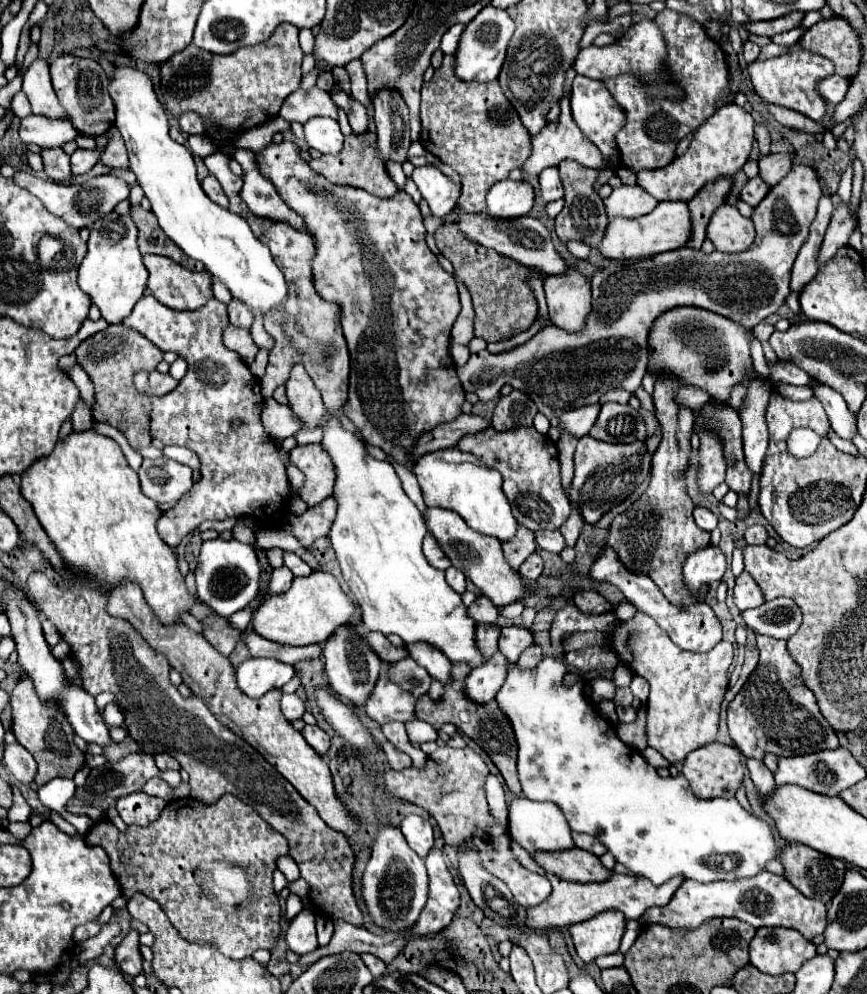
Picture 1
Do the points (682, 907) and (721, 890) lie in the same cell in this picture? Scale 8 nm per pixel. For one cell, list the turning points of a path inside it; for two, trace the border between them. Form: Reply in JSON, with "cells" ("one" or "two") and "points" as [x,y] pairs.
{"cells":"one","points":[[701,893]]}

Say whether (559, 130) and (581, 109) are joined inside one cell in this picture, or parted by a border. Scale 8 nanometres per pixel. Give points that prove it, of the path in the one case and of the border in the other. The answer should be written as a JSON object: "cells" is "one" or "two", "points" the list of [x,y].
{"cells":"two","points":[[570,92],[571,113],[575,124],[578,125],[584,137],[587,137],[591,144],[598,147],[599,152],[602,152],[609,158]]}

